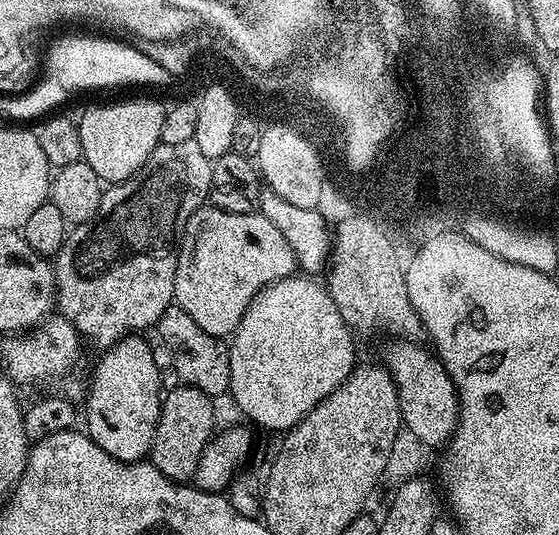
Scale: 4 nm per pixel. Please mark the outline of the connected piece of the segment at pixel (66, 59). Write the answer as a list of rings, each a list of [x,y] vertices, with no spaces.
[[[67,34],[53,41],[46,47],[43,62],[45,73],[42,79],[49,84],[63,84],[69,88],[69,94],[75,98],[81,92],[119,86],[161,86],[172,81],[169,71],[157,62],[147,58],[134,45],[129,45],[111,38],[91,37],[83,34]]]

